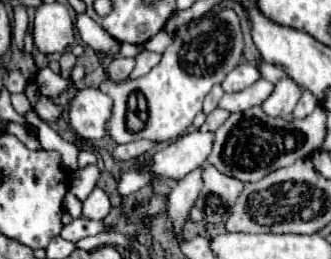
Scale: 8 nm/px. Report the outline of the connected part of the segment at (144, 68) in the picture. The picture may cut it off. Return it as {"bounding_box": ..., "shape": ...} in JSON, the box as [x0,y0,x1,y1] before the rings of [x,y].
{"bounding_box":[129,51,161,79],"shape":[[[143,51],[143,53],[139,55],[139,63],[135,65],[135,69],[133,69],[133,73],[131,73],[129,77],[131,77],[131,79],[137,79],[137,77],[141,77],[141,75],[147,75],[159,61],[161,61],[161,55],[159,55],[159,53]]]}

